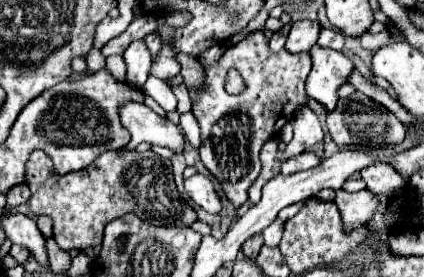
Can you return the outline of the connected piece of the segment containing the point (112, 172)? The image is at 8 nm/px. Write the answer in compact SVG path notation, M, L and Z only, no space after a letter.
M136 150L104 152L92 166L68 176L52 176L48 156L44 152L32 152L28 160L28 188L32 192L28 200L30 212L52 218L54 240L62 250L98 246L104 236L104 226L130 212L156 226L188 228L198 220L194 208L176 190L170 160L160 158L152 150L144 154Z

